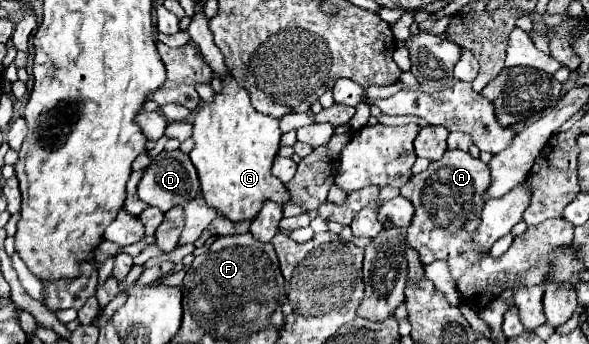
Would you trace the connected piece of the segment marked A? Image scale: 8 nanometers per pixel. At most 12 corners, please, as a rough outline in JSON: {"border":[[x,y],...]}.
{"border":[[445,150],[401,188],[407,242],[447,260],[465,304],[543,284],[573,224],[551,218],[477,256],[489,168]]}

